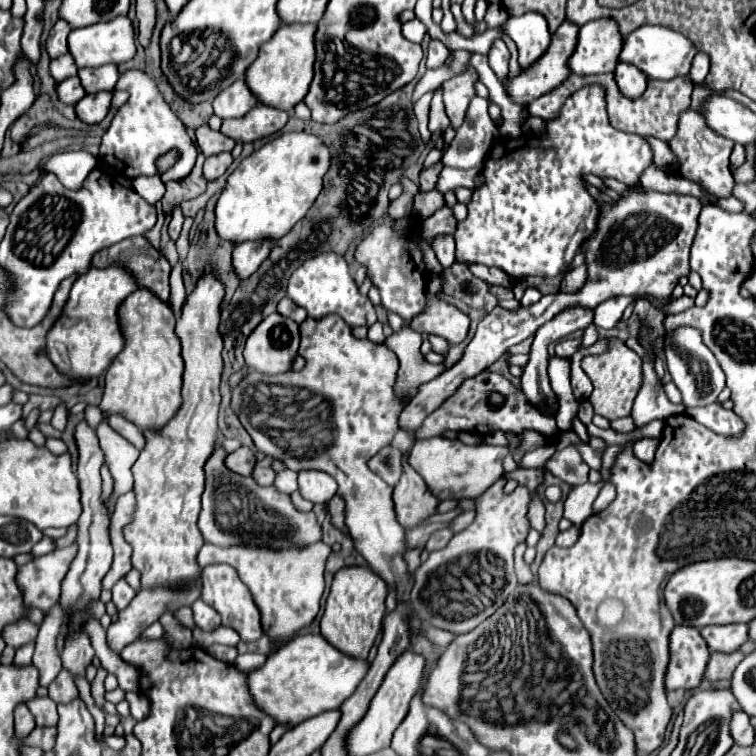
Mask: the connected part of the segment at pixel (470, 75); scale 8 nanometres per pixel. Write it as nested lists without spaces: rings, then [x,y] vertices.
[[[470,66],[464,74],[444,82],[444,86],[442,86],[446,114],[448,114],[448,118],[456,130],[464,122],[468,104],[476,94],[476,82],[478,82],[478,72]]]

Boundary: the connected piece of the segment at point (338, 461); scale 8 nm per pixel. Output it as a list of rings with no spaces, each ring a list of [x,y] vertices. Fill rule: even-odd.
[[[336,314],[322,320],[308,318],[300,324],[300,334],[300,356],[304,356],[306,366],[298,374],[266,376],[254,370],[248,372],[240,384],[232,388],[232,410],[240,416],[256,448],[266,456],[286,462],[294,472],[324,470],[338,482],[338,494],[342,494],[346,502],[346,530],[356,550],[364,556],[368,566],[396,590],[396,602],[410,606],[414,578],[404,560],[408,546],[404,528],[398,526],[394,514],[392,486],[382,482],[382,478],[368,468],[368,460],[382,446],[392,442],[398,430],[398,414],[404,408],[392,388],[398,374],[398,358],[388,346],[376,346],[368,338],[354,338],[350,326]],[[260,384],[296,388],[294,402],[272,402],[272,396],[266,400],[260,398]]]

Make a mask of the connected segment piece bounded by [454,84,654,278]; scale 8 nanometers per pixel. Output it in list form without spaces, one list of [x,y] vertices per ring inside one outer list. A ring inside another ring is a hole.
[[[590,84],[580,88],[574,96],[570,96],[566,100],[566,104],[560,110],[560,116],[552,122],[548,122],[548,128],[542,136],[538,138],[500,138],[494,148],[490,150],[490,156],[484,164],[484,176],[486,176],[486,184],[476,188],[472,192],[472,198],[468,202],[468,216],[466,220],[458,222],[458,230],[454,232],[454,240],[456,240],[456,262],[458,264],[470,264],[470,262],[478,262],[484,266],[496,266],[502,268],[506,274],[510,274],[512,278],[526,278],[526,276],[558,276],[560,272],[564,272],[568,268],[568,264],[572,262],[572,258],[576,256],[578,248],[582,246],[582,242],[586,240],[586,236],[590,236],[596,228],[596,216],[598,216],[598,204],[594,202],[594,198],[584,190],[582,186],[582,176],[584,174],[594,174],[594,176],[602,176],[602,178],[614,178],[620,180],[624,184],[636,184],[642,176],[642,172],[654,164],[654,154],[652,148],[648,144],[646,138],[638,136],[638,134],[624,134],[620,130],[614,130],[614,126],[610,126],[608,122],[608,114],[606,114],[606,92],[604,86],[600,84]]]

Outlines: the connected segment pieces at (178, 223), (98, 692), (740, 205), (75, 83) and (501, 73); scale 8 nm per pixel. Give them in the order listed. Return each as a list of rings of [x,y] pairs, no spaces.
[[[176,204],[172,208],[172,222],[170,222],[170,226],[174,226],[174,232],[170,232],[172,240],[178,240],[180,230],[182,230],[182,222],[184,222],[184,214],[182,214],[182,208]]]
[[[98,670],[98,676],[96,676],[96,680],[92,682],[92,696],[94,696],[94,700],[96,700],[96,704],[102,708],[104,706],[104,678],[106,678],[106,670]]]
[[[728,196],[728,198],[720,198],[718,200],[718,206],[728,210],[728,212],[742,212],[744,210],[744,202],[740,202],[738,198],[734,196]]]
[[[72,76],[72,78],[68,78],[68,80],[64,80],[64,82],[60,82],[56,86],[56,94],[64,104],[72,104],[74,106],[82,96],[86,96],[86,90],[82,90],[80,78]]]
[[[496,40],[488,52],[488,62],[490,68],[496,72],[496,76],[504,82],[508,76],[508,62],[510,62],[510,52],[502,40]]]

